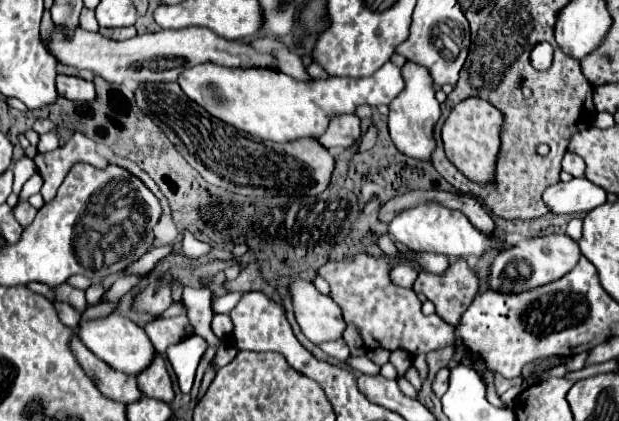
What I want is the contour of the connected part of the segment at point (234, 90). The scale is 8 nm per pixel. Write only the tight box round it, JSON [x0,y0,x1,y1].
[179,62,405,142]

